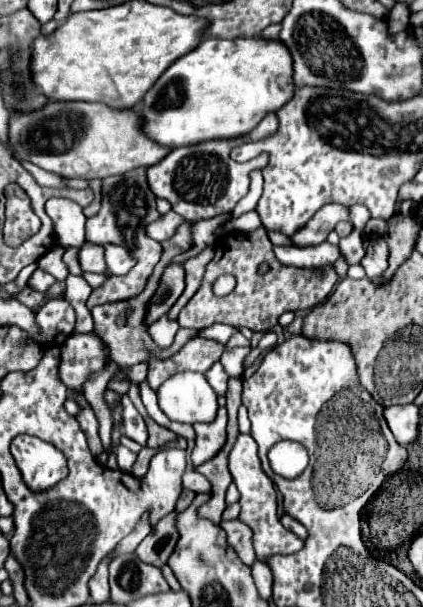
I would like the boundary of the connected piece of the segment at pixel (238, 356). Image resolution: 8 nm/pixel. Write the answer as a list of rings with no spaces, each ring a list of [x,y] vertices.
[[[225,349],[221,355],[221,365],[225,367],[225,371],[229,376],[238,377],[243,374],[243,359],[249,353],[249,349]]]

